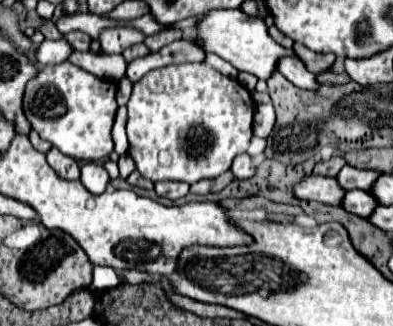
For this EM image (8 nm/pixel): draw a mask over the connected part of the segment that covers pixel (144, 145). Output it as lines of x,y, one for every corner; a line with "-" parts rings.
177,64
157,68
145,74
133,84
131,100
127,102
127,138
129,156
135,160
137,170
143,178
151,182
159,180
179,180
195,184
203,178
217,178
231,168
235,156
247,152
249,140
253,136
253,112
255,102
251,92
239,84
239,80
229,80
209,64

